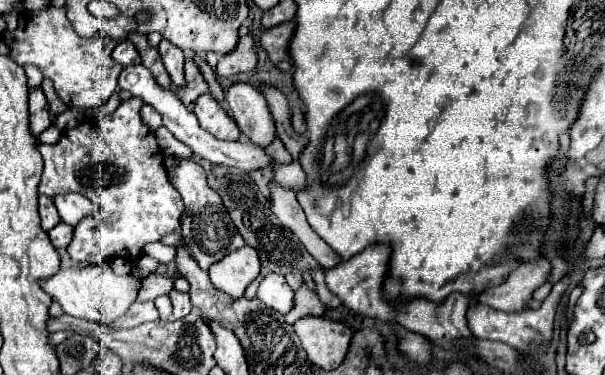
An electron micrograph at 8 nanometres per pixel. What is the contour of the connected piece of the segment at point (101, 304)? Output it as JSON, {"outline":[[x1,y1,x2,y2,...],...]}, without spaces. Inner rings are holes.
{"outline":[[71,266,71,268,61,268,57,274,39,280,41,288,63,308,65,314,71,314,75,318,83,318,89,322,99,322,99,324,111,324,127,308,131,302,137,298,137,278,133,274,129,276,117,276,109,266]]}

